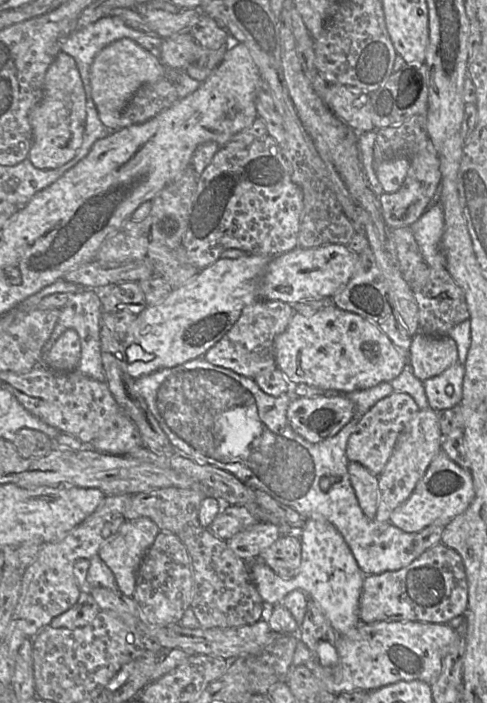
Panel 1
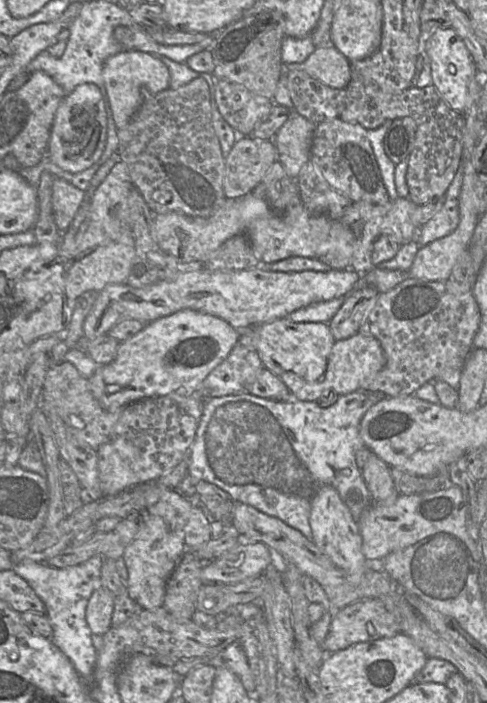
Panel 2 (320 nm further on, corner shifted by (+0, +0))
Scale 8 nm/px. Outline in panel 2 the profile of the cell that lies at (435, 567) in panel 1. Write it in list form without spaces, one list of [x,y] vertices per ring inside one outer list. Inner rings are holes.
[[[377,598],[357,601],[338,611],[333,618],[322,649],[334,653],[354,644],[393,637],[401,633],[396,617]]]

